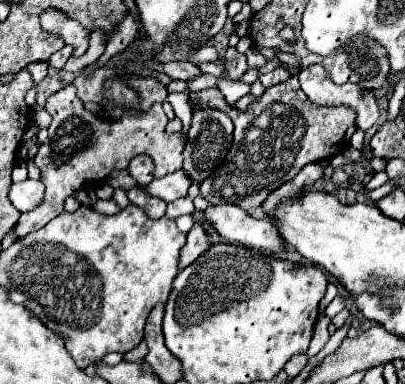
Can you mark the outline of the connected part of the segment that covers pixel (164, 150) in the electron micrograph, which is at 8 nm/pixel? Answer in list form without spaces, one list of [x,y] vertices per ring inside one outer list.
[[[66,86],[60,92],[52,94],[46,102],[46,110],[52,116],[52,124],[48,128],[48,138],[40,146],[34,164],[40,170],[40,180],[46,186],[44,200],[34,210],[20,216],[16,222],[16,238],[24,238],[26,234],[46,226],[52,218],[62,214],[64,200],[74,196],[86,186],[96,186],[110,176],[114,170],[126,170],[134,156],[146,154],[154,160],[154,176],[162,178],[182,168],[182,134],[166,134],[166,114],[160,104],[150,108],[148,112],[138,114],[122,114],[120,120],[102,120],[90,110],[84,108],[80,98],[76,96],[74,86]]]

